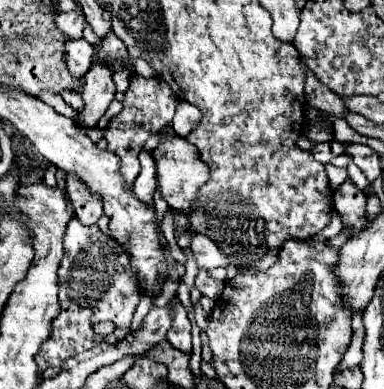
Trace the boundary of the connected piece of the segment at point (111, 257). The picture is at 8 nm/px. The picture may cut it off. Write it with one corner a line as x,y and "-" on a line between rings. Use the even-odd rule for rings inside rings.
78,219
68,223
68,231
64,237
64,259
58,269
60,277
60,315
52,323
50,337
42,343
42,349
36,357
40,371
46,367
60,367
62,361
88,351
100,341
116,345
130,333
132,315
140,301
138,295
138,277
130,267
130,259
118,243
106,233
100,231
98,225
82,225
-
112,321
114,333
108,337
98,337
94,333
94,323

